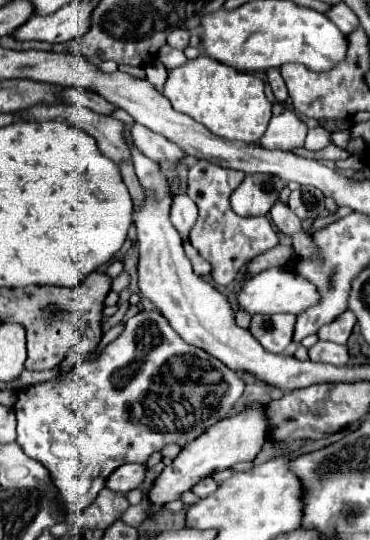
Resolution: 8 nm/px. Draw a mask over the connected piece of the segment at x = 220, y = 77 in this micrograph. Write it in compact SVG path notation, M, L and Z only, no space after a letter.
M200 55L186 61L182 67L172 69L164 85L164 95L176 111L190 115L214 135L230 141L256 143L272 117L272 103L264 93L264 81L260 77L236 71L208 55Z

